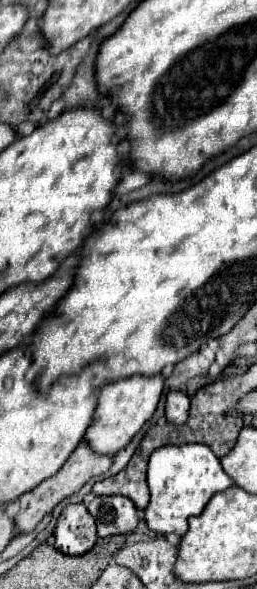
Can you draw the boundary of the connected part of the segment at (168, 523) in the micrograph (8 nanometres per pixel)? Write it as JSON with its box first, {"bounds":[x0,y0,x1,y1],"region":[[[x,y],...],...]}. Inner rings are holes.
{"bounds":[145,444,233,536],"region":[[[183,444],[183,446],[163,446],[155,450],[149,458],[147,484],[151,490],[151,502],[145,508],[147,526],[157,534],[179,534],[183,536],[189,526],[189,516],[199,516],[213,494],[233,486],[233,480],[223,472],[221,458],[205,444]]]}

